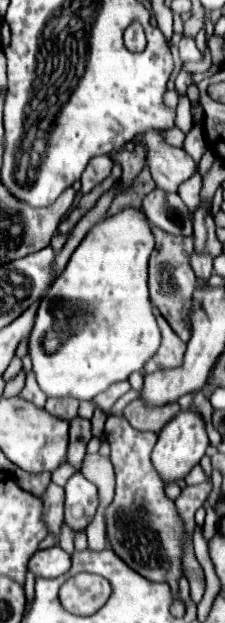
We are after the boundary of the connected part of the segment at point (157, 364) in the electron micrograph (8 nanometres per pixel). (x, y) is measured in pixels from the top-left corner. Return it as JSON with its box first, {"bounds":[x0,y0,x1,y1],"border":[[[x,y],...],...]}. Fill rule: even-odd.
{"bounds":[144,312,186,372],"border":[[[156,312],[158,326],[162,330],[162,344],[156,352],[156,356],[146,364],[144,372],[156,372],[156,370],[168,370],[168,368],[178,368],[182,366],[186,344],[174,334],[174,330],[168,326],[168,322]]]}

